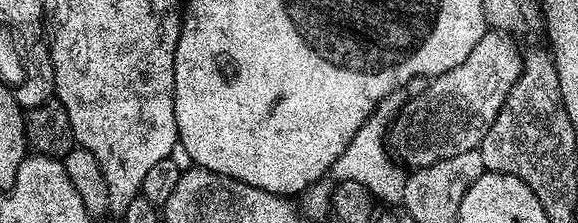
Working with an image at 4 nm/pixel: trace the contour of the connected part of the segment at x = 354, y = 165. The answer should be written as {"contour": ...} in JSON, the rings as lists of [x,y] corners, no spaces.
{"contour":[[[394,91],[375,106],[375,112],[361,125],[361,129],[357,129],[353,141],[349,141],[345,153],[341,153],[341,157],[335,163],[333,175],[336,180],[357,181],[367,188],[376,200],[384,199],[387,203],[402,204],[407,175],[389,150],[388,135],[389,128],[404,102],[404,92]]]}

